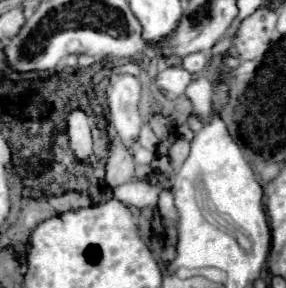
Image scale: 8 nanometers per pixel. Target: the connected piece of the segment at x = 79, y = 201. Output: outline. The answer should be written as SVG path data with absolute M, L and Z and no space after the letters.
M70 193L70 195L62 195L62 197L46 197L48 203L52 207L56 207L58 213L66 213L66 211L74 211L74 209L80 209L80 207L88 207L92 205L90 197L86 193Z

